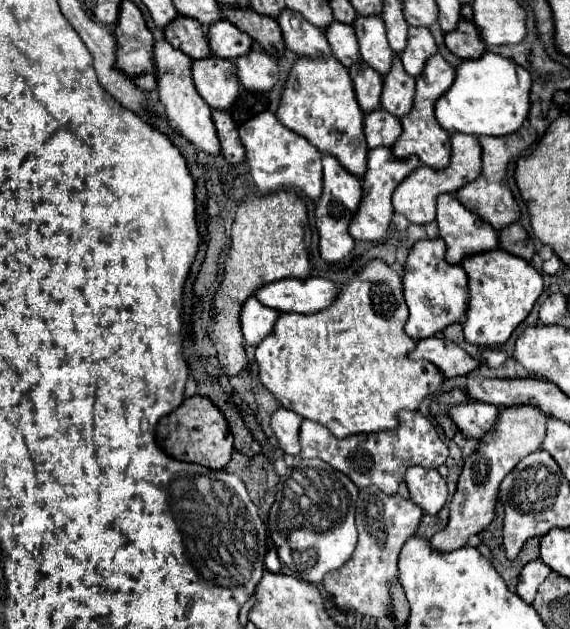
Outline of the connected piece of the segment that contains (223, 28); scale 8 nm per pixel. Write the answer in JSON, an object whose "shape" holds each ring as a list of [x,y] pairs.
{"shape":[[[227,19],[211,25],[207,31],[207,37],[209,37],[213,55],[221,57],[221,59],[229,59],[229,61],[247,55],[253,47],[251,37],[247,37],[247,33],[237,29]]]}

